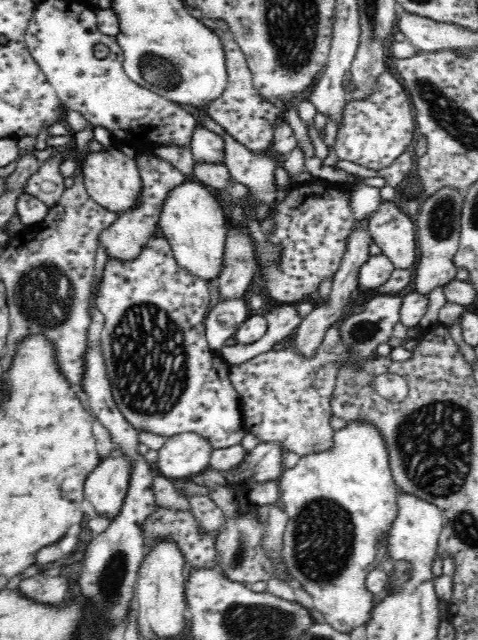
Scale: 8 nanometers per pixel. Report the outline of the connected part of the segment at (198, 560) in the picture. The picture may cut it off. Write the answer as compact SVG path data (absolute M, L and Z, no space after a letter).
M156 507L153 514L149 515L142 526L142 532L147 540L146 546L151 540L159 536L170 536L183 553L187 564L196 568L217 569L217 553L215 553L215 533L205 535L197 531L197 522L191 511L171 511Z

